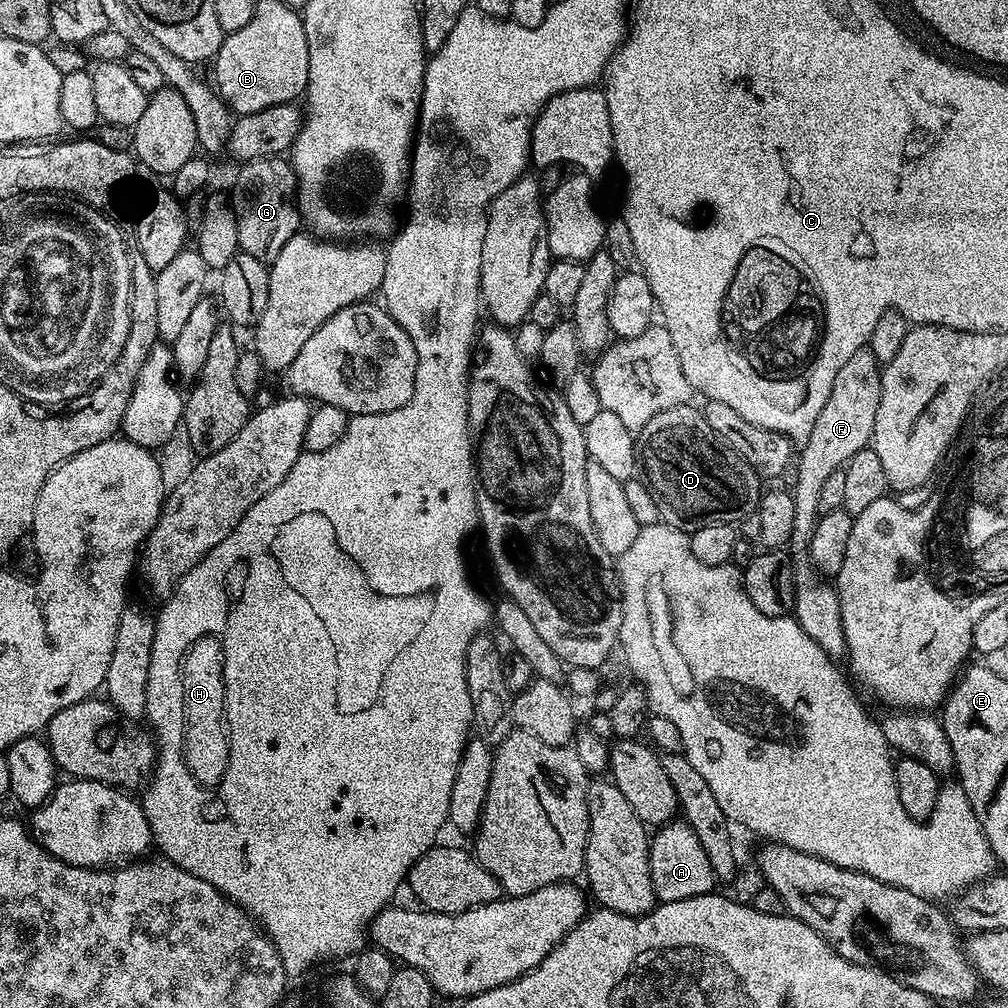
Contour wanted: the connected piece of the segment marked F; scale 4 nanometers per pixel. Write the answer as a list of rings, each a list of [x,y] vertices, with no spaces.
[[[865,346],[860,348],[846,363],[842,366],[842,370],[838,370],[838,374],[834,378],[834,386],[830,390],[830,398],[826,398],[826,406],[822,406],[822,414],[818,414],[818,422],[814,422],[814,426],[810,430],[807,440],[803,441],[801,450],[798,452],[798,459],[794,464],[794,472],[796,468],[796,488],[791,489],[792,497],[794,498],[794,530],[790,541],[790,552],[793,565],[796,569],[796,606],[794,609],[794,618],[802,626],[802,630],[806,630],[806,634],[810,634],[810,638],[814,638],[814,642],[818,642],[818,646],[822,646],[822,650],[826,650],[826,654],[833,658],[840,658],[847,653],[846,634],[842,630],[842,610],[840,609],[840,599],[836,593],[835,587],[818,571],[815,564],[812,562],[810,549],[812,546],[812,538],[816,535],[816,522],[820,519],[822,511],[820,507],[820,495],[822,494],[822,486],[826,486],[826,478],[830,478],[830,474],[841,471],[842,466],[847,465],[848,461],[854,458],[854,454],[858,454],[858,450],[869,447],[872,439],[872,431],[874,430],[874,414],[878,414],[878,402],[880,401],[880,374],[882,371],[881,361],[876,361],[876,356],[871,352],[871,347]]]

